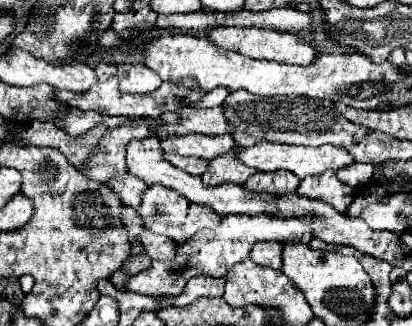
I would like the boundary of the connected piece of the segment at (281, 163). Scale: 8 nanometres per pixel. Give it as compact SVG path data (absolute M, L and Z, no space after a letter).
M257 142L251 148L235 146L235 152L237 152L237 158L243 164L251 166L251 168L257 168L261 172L289 170L289 172L293 172L299 178L313 176L313 174L323 174L325 170L341 170L341 168L347 168L347 166L353 164L351 154L345 148L341 148L341 146L317 146L317 148L311 148L311 146L291 146L291 144L275 144L275 142Z

